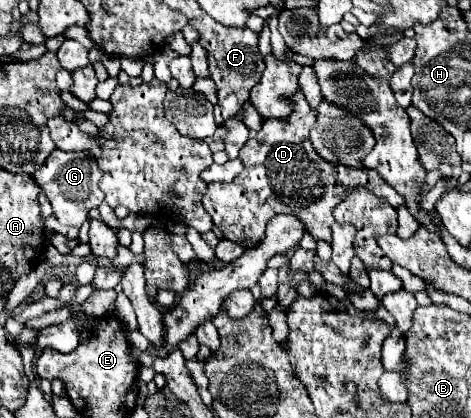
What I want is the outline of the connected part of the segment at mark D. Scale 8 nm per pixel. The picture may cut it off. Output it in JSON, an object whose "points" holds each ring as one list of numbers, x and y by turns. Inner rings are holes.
{"points":[[297,90,297,94,291,100,293,114,287,120,265,120,257,138,249,140,243,146,243,172,235,176,231,184,209,184,207,194,203,196,203,204,215,220,215,226,223,232,225,238,237,242,243,248,253,248,255,244,259,244,265,236,267,222,279,213,294,214,315,241,329,242,333,208,355,186,369,184,369,188,393,208,405,204,403,196,399,196,381,176,323,160,309,140,309,132,315,126,315,112,311,110,301,90],[299,178,305,178,305,186]]}

